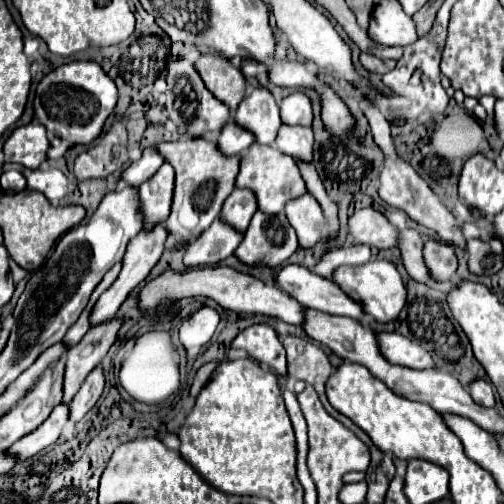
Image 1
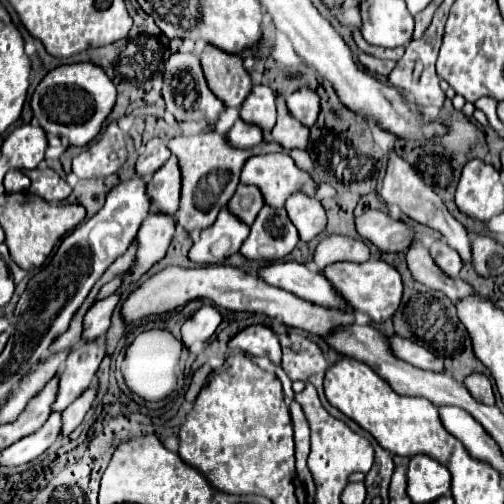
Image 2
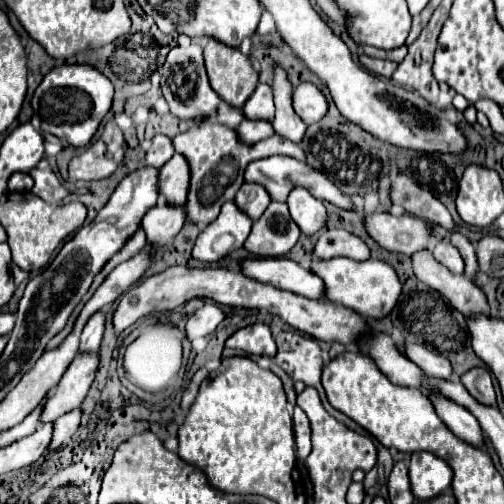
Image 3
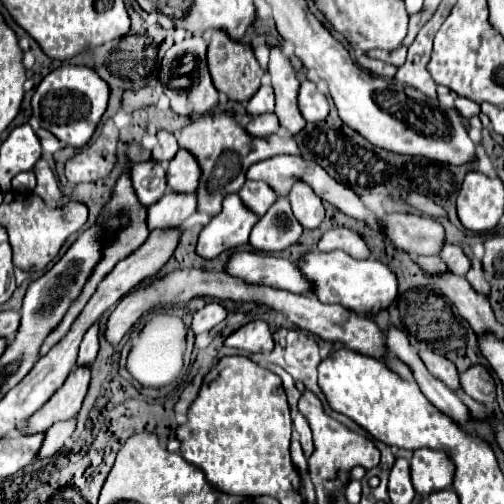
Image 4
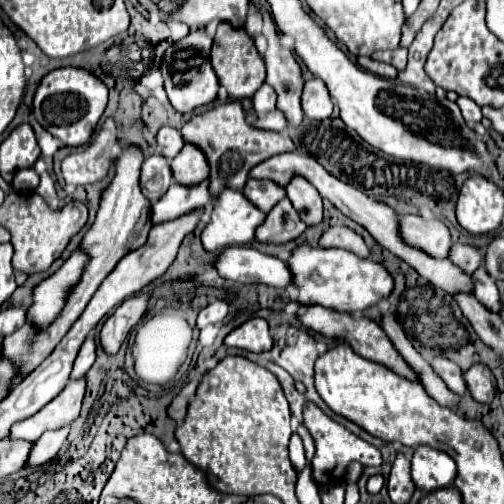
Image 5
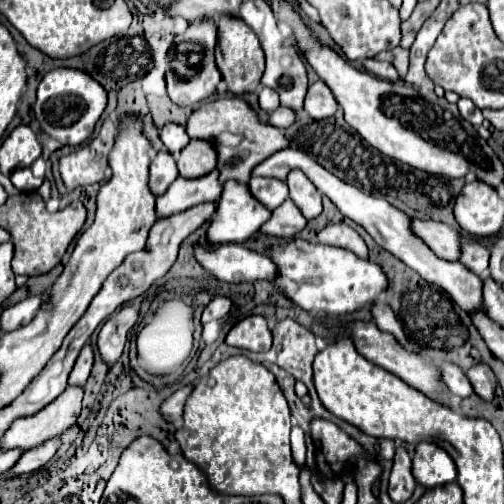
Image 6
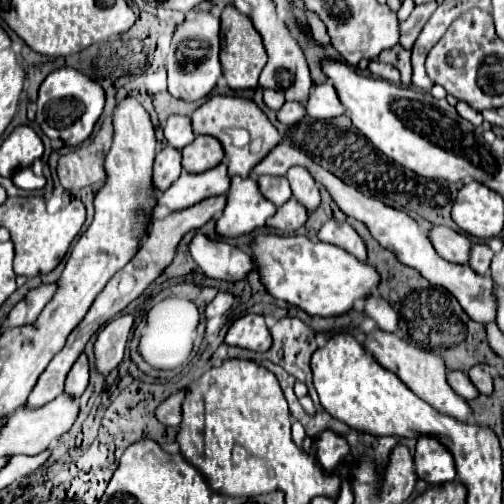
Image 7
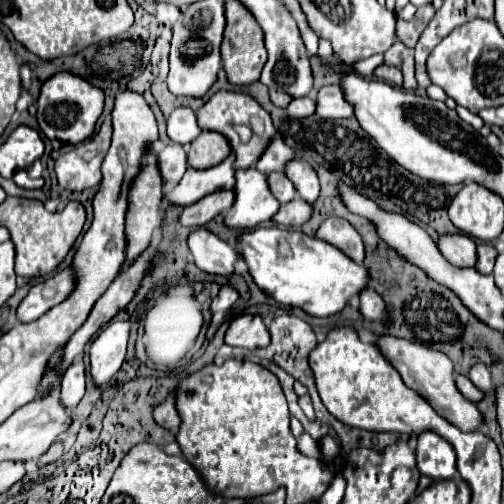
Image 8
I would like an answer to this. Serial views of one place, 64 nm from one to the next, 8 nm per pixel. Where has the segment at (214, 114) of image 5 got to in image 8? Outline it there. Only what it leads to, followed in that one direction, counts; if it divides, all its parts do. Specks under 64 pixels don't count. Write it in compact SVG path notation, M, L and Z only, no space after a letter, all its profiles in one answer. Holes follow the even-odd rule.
M220 90L216 92L198 112L196 112L196 118L198 118L198 126L202 130L210 130L210 132L220 132L230 148L232 148L232 154L236 156L234 160L234 170L246 170L246 168L252 168L256 166L256 162L260 160L260 156L264 154L264 150L268 148L268 144L272 142L272 138L278 134L268 112L248 94L238 94L238 92L226 92L226 90ZM236 124L246 124L250 130L252 130L252 138L242 144L238 140L238 134L234 132L234 126Z

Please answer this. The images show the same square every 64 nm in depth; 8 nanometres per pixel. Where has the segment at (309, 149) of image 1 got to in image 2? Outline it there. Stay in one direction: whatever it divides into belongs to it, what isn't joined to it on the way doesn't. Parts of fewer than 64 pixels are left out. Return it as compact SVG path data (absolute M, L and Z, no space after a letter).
M280 98L278 122L276 122L276 128L272 130L272 140L286 150L292 150L292 148L308 150L308 138L310 138L310 130L298 120L292 120L292 116L288 116L288 110L284 108L284 98Z

